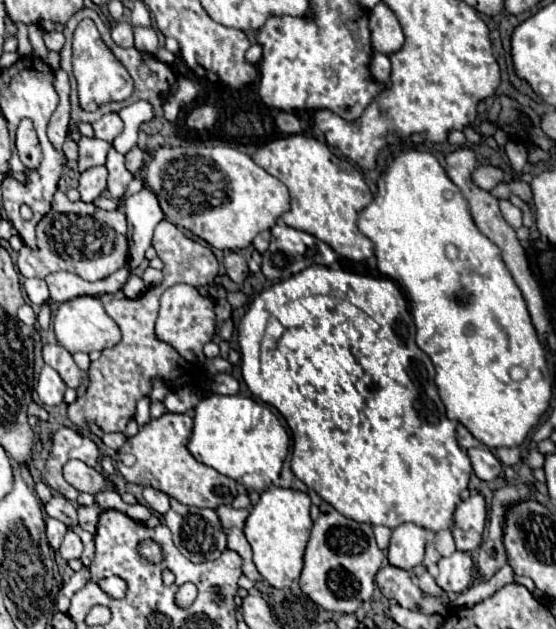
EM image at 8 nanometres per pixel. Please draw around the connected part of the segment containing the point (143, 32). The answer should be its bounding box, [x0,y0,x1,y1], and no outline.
[135,29,159,53]

